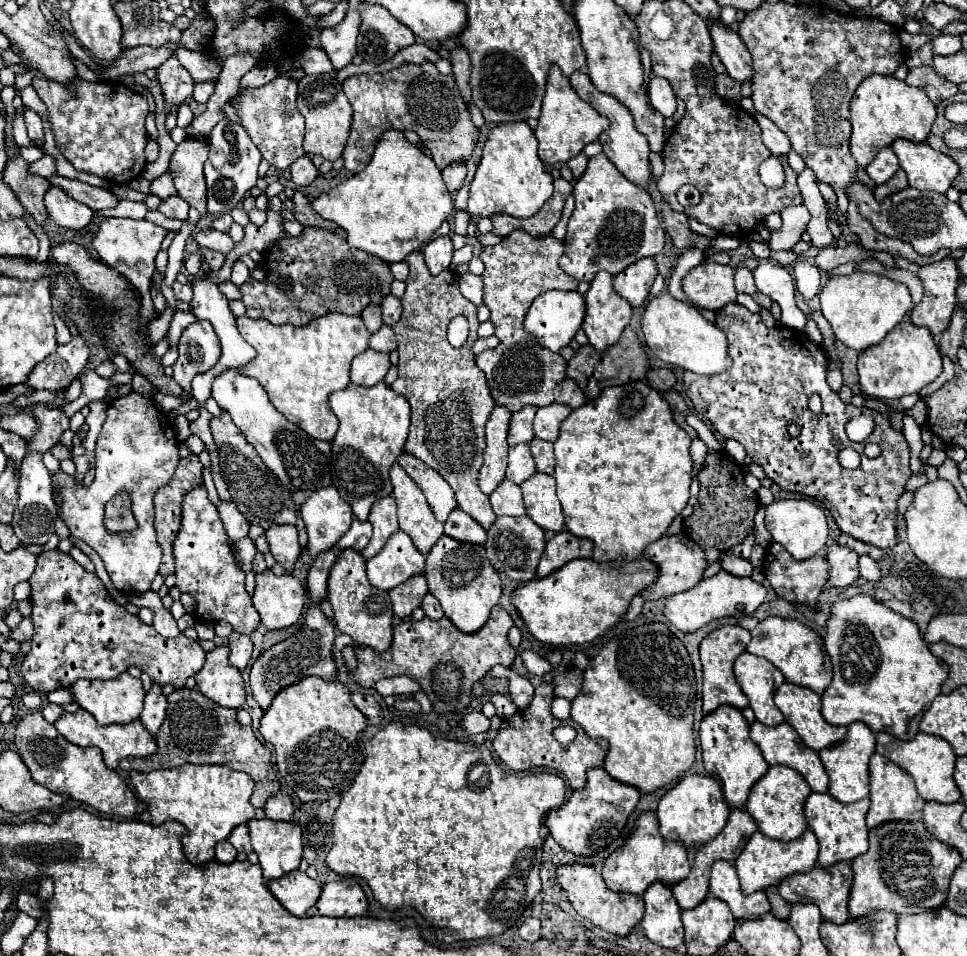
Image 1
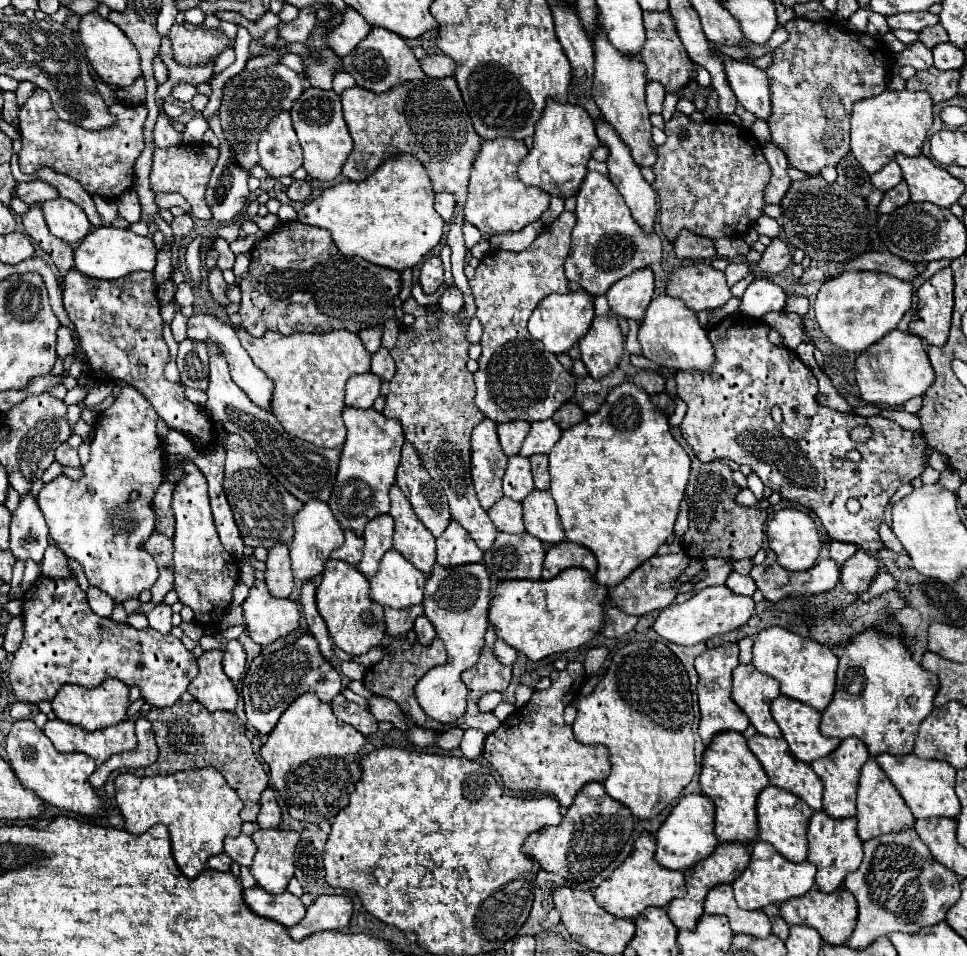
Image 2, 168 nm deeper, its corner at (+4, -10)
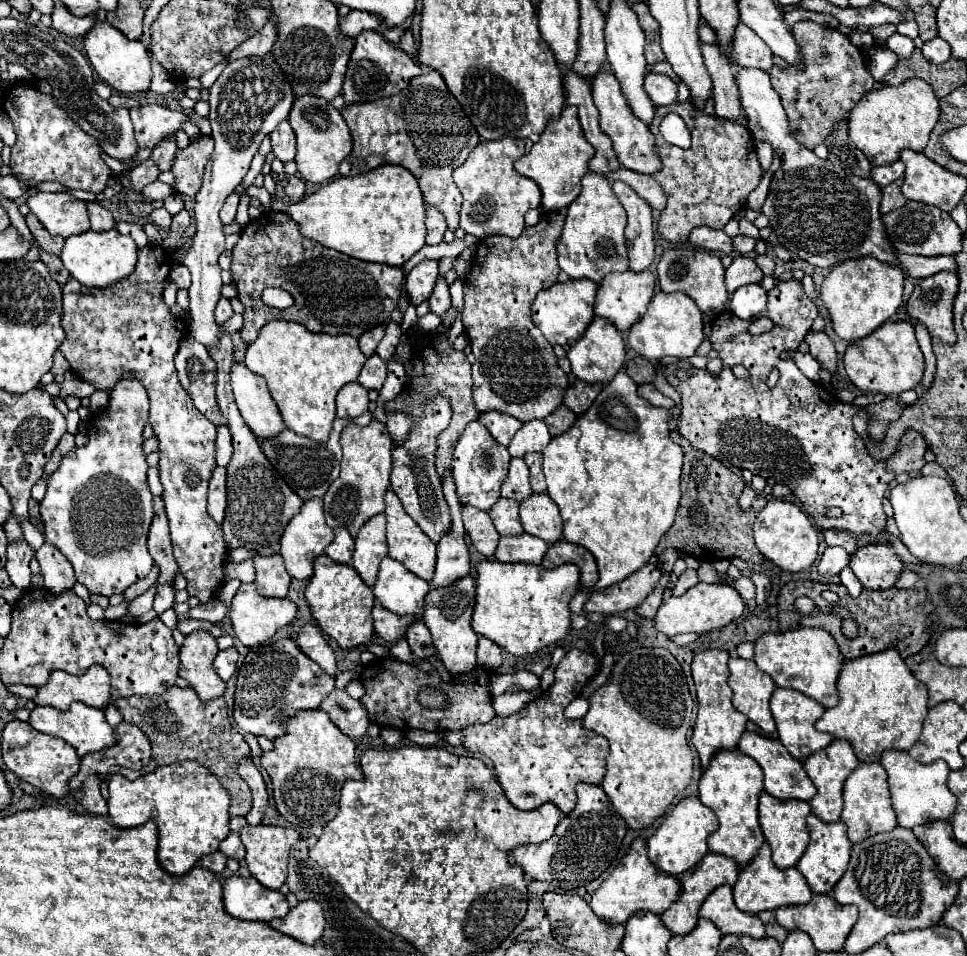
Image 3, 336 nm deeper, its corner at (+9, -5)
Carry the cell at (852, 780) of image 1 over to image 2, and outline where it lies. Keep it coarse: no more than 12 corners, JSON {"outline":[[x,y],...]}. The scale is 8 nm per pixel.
{"outline":[[846,738],[810,766],[824,784],[824,812],[856,814],[860,770],[870,758]]}

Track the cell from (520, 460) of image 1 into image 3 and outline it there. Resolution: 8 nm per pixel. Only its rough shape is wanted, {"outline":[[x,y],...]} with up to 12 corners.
{"outline":[[511,459],[501,497],[523,501],[531,495],[529,469]]}

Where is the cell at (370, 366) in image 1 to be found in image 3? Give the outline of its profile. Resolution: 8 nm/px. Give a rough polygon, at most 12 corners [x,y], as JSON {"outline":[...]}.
{"outline":[[349,383],[337,395],[337,419],[367,411],[367,389]]}

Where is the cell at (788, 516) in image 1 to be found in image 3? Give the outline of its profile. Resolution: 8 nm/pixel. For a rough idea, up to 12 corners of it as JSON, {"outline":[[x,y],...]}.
{"outline":[[789,501],[757,513],[753,539],[783,571],[819,557],[817,529]]}

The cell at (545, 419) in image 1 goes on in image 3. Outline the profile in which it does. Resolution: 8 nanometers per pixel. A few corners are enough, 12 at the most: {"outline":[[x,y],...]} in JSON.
{"outline":[[527,421],[511,439],[511,457],[543,451],[551,441],[545,421]]}

